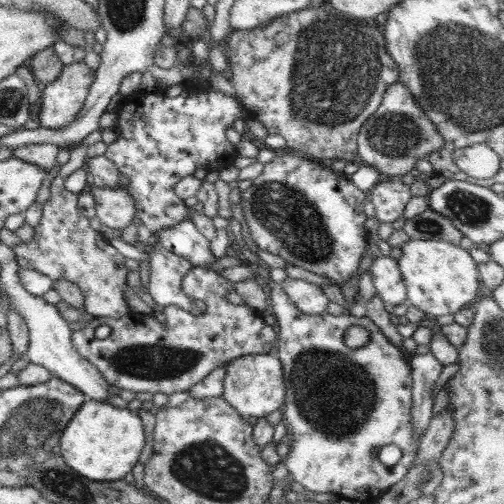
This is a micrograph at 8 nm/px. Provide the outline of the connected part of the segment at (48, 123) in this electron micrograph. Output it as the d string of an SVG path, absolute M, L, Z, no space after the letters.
M84 62L65 65L56 80L47 83L44 91L41 92L42 96L35 111L36 118L40 121L40 126L61 129L64 125L74 121L85 104L90 85L95 78L95 71Z

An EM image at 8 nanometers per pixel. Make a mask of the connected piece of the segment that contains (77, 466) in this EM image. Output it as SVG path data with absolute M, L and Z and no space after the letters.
M86 398L64 430L59 445L63 462L92 481L124 480L139 463L146 438L142 419L136 412L90 398Z

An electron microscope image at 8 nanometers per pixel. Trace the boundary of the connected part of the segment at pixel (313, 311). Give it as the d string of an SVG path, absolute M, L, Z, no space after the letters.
M286 277L280 282L282 290L292 304L302 312L309 315L324 315L327 312L328 296L322 292L319 286L306 282L306 280Z

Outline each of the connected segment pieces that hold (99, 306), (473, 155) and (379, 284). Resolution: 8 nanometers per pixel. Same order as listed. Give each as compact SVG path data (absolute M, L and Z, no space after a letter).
M80 142L70 150L69 161L62 165L50 184L50 197L42 205L42 217L30 248L20 248L16 260L22 268L36 270L44 276L56 280L68 280L74 283L84 295L83 309L94 317L119 319L128 314L130 308L124 300L126 288L126 258L107 241L105 231L94 230L89 218L79 211L77 195L68 191L64 184L66 178L87 160L86 145Z
M472 144L452 152L462 172L476 181L493 181L500 168L500 157L489 146Z
M380 255L374 258L370 273L372 273L376 294L384 304L406 304L406 285L398 268L398 261L389 256Z

